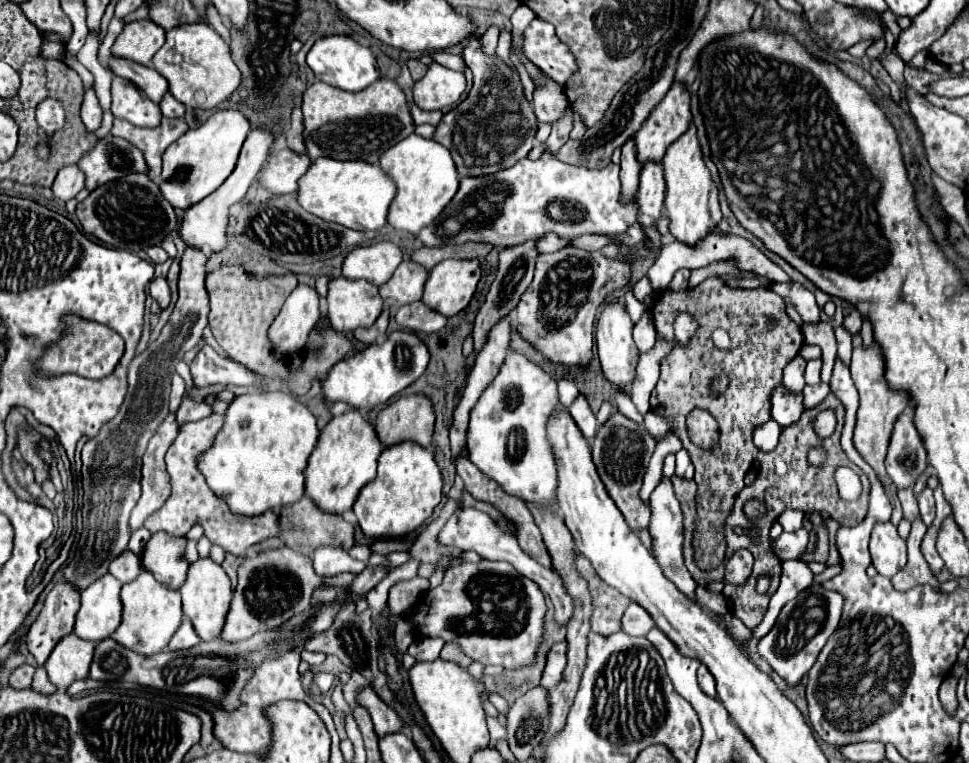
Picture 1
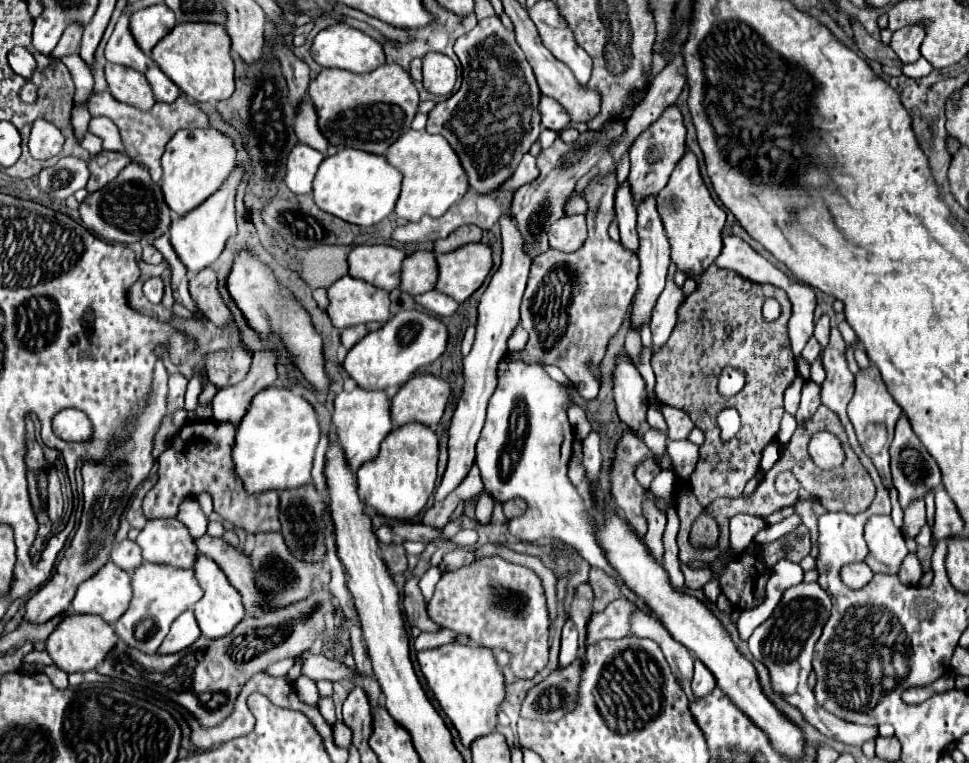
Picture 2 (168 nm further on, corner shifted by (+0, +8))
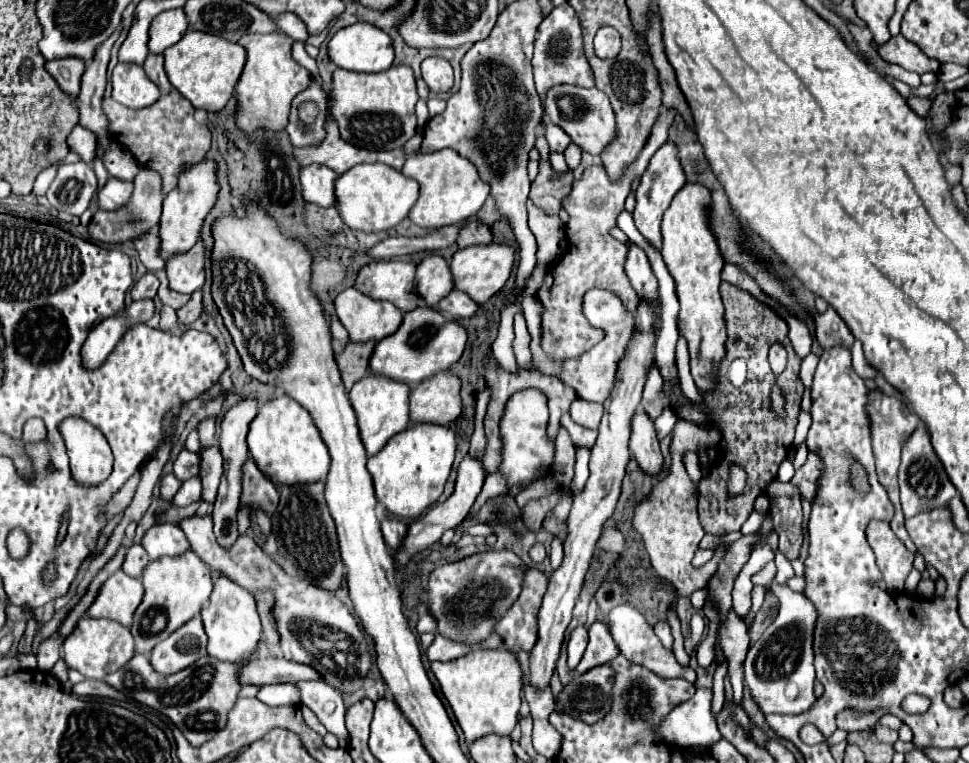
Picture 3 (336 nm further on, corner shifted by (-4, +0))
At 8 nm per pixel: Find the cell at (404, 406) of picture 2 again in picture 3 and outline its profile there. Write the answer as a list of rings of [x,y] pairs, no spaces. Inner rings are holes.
[[[440,372],[422,380],[410,392],[412,422],[432,422],[448,426],[462,412],[462,382],[452,372]]]

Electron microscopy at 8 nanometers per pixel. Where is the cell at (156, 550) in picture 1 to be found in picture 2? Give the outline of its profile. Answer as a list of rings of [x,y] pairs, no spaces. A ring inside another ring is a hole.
[[[176,518],[148,520],[136,542],[142,548],[144,560],[152,564],[192,568],[198,554],[188,528]]]

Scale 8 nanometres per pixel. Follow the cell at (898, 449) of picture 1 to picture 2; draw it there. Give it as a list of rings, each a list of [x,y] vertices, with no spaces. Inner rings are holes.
[[[900,416],[900,420],[896,422],[896,434],[894,434],[894,440],[890,446],[890,456],[892,456],[892,478],[894,478],[894,486],[900,494],[902,508],[906,508],[908,502],[924,496],[928,490],[940,486],[940,468],[938,468],[936,460],[926,452],[926,448],[918,440],[918,436],[912,432],[906,416]]]

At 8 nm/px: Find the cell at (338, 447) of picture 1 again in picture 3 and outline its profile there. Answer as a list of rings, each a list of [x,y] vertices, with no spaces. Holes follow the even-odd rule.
[[[368,372],[362,380],[354,384],[350,390],[350,402],[358,418],[358,428],[360,436],[366,448],[368,456],[374,456],[376,452],[382,450],[382,446],[390,440],[390,436],[402,432],[406,426],[410,426],[410,412],[408,412],[408,396],[410,396],[410,386],[372,374]]]

